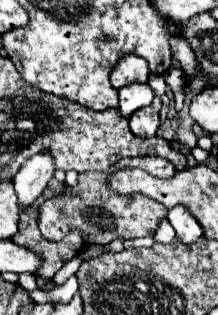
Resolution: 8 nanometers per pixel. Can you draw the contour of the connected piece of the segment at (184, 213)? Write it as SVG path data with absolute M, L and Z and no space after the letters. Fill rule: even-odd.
M174 206L168 210L168 220L176 230L176 238L180 238L184 244L192 244L202 236L200 224L196 218L192 218L192 214L188 214L188 210L184 210L184 206Z

